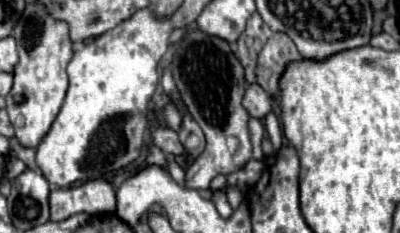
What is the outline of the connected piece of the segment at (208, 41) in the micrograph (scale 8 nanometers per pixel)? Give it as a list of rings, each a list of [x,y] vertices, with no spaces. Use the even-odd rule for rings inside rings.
[[[188,30],[176,46],[170,70],[188,112],[202,128],[206,141],[204,152],[186,170],[184,186],[190,190],[206,190],[216,174],[236,172],[252,158],[248,112],[242,106],[246,90],[244,68],[228,42],[202,34],[200,30]]]

